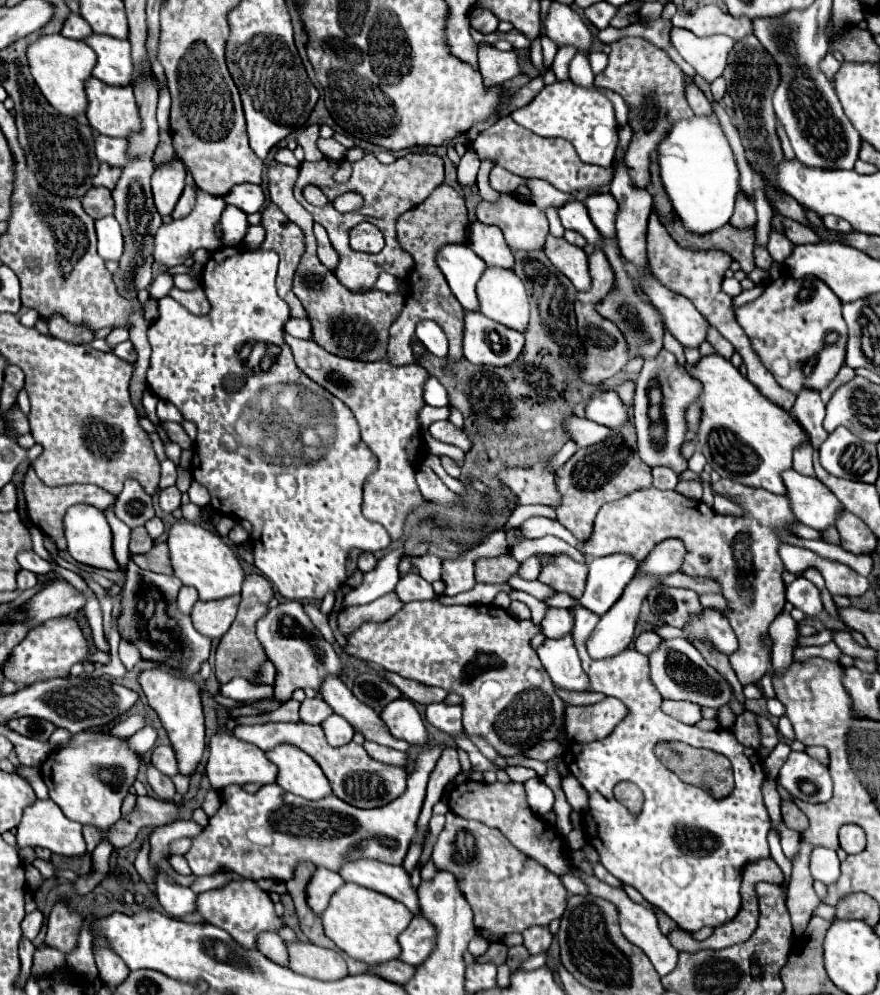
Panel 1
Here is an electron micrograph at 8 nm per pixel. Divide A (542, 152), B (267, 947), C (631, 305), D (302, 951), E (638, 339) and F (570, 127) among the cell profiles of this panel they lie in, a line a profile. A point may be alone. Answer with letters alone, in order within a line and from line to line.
A
B
C E
D
F

